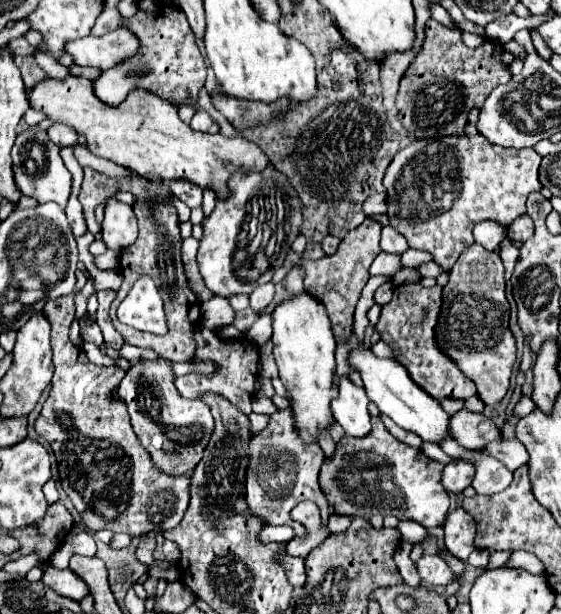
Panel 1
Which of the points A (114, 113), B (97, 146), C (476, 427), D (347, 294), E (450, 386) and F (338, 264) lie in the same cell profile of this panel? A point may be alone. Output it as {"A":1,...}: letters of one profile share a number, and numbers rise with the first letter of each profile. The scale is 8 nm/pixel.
{"A":1,"B":1,"C":2,"D":3,"E":4,"F":3}

